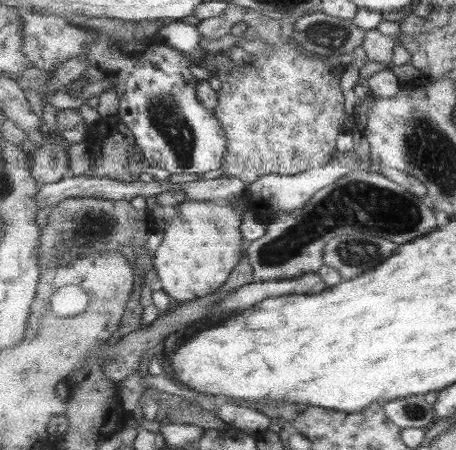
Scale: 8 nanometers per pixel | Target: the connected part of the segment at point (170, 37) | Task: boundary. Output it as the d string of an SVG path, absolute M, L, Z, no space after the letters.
M189 20L175 21L163 25L158 29L158 35L161 35L161 39L165 43L185 51L189 55L195 55L195 57L203 55L204 49L201 47L201 33L197 24Z

